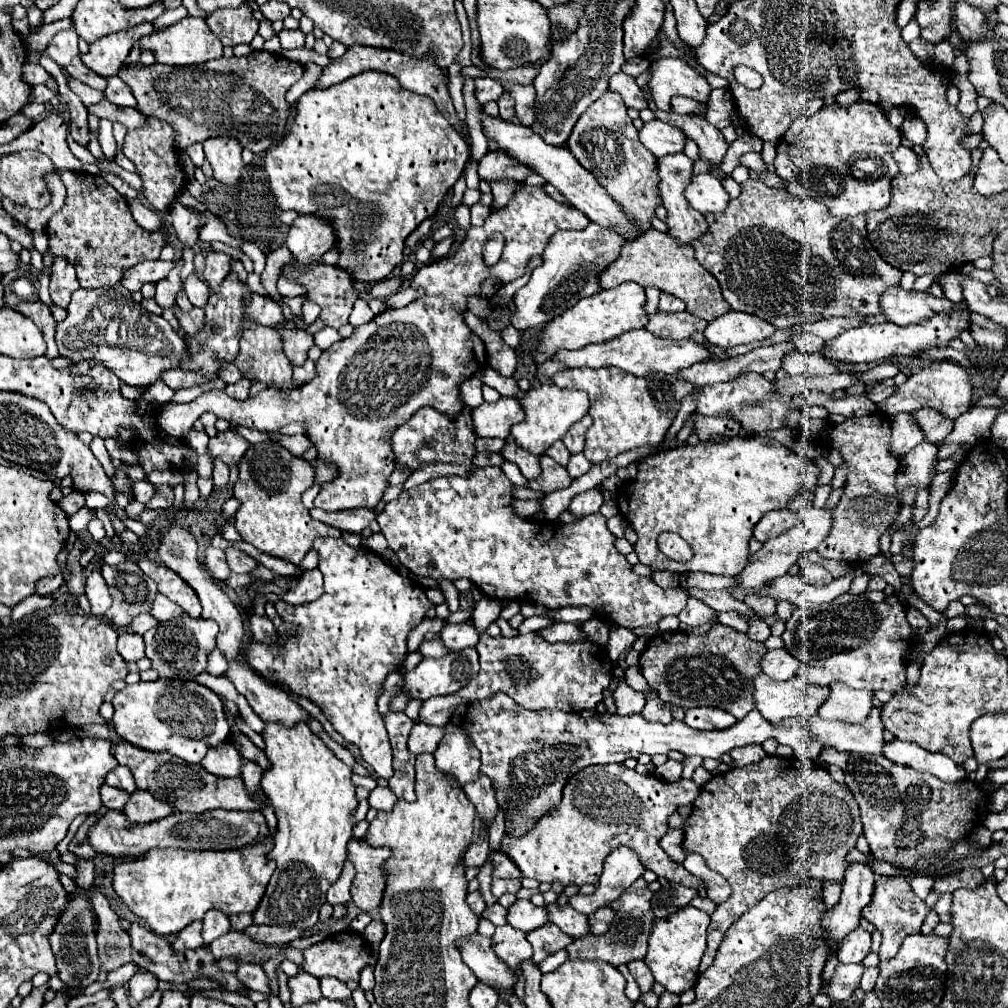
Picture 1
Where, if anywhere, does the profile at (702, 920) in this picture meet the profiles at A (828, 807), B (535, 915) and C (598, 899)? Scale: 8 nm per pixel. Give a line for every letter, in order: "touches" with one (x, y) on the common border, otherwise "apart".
A: touches (706, 944)
B: apart
C: apart

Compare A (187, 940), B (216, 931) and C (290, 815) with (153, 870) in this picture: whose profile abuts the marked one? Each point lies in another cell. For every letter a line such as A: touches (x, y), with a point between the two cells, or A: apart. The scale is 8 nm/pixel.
A: touches (186, 925)
B: touches (216, 909)
C: touches (269, 856)

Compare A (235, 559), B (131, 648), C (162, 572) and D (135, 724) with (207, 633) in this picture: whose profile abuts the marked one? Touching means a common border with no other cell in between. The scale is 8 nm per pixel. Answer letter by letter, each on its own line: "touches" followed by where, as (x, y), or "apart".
A: apart
B: touches (145, 645)
C: touches (191, 617)
D: touches (176, 679)

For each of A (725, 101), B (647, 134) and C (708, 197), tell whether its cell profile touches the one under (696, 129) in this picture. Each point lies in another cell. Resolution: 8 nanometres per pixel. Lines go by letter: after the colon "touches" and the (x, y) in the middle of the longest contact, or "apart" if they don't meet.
A: touches (712, 124)
B: touches (672, 125)
C: touches (715, 175)

